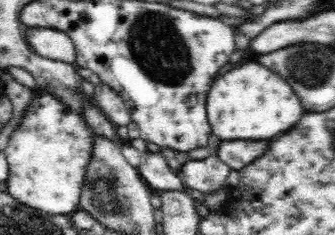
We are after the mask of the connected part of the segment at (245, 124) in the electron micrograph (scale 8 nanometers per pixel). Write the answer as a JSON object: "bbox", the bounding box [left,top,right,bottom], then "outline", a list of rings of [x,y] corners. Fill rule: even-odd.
{"bbox":[206,63,306,140],"outline":[[[260,63],[240,65],[220,75],[206,100],[207,117],[214,135],[221,140],[268,140],[280,129],[288,129],[306,113],[292,87]]]}

